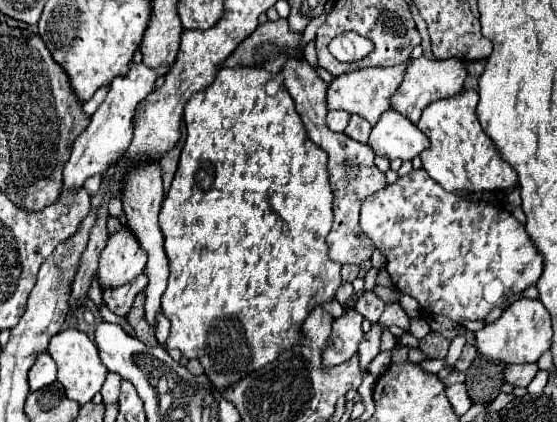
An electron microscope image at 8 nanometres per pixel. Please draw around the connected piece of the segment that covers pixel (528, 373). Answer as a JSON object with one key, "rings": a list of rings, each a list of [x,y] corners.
{"rings":[[[522,363],[522,365],[508,365],[506,367],[506,381],[514,387],[528,387],[528,383],[536,377],[538,365],[536,363]]]}

